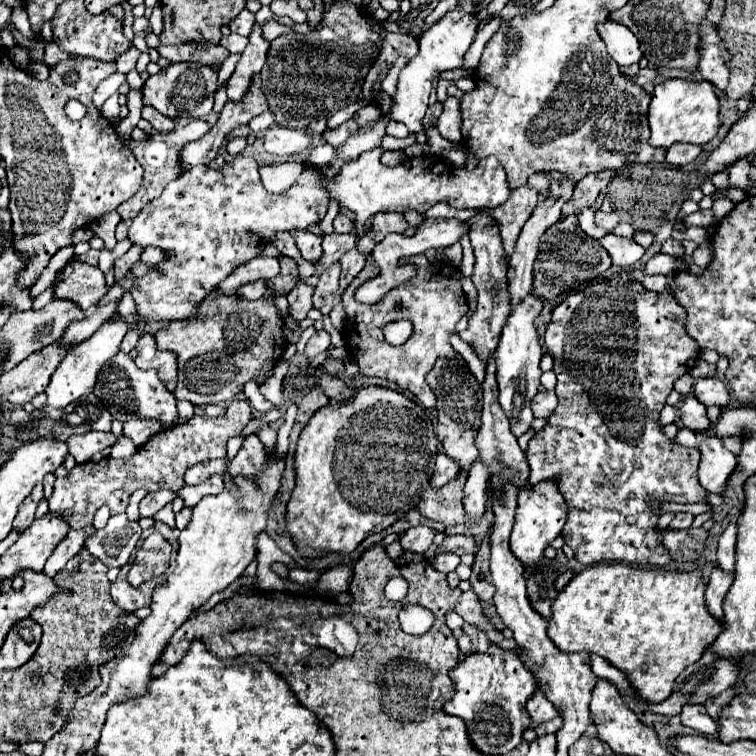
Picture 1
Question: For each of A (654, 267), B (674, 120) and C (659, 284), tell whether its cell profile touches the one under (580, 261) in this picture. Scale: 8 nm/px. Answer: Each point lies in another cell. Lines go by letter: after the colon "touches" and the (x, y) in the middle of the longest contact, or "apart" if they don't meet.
A: apart
B: apart
C: apart

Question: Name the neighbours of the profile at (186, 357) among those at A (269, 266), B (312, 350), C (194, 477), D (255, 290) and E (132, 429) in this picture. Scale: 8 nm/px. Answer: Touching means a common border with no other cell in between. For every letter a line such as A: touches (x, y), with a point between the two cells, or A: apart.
A: touches (223, 294)
B: apart
C: apart
D: touches (248, 299)
E: apart

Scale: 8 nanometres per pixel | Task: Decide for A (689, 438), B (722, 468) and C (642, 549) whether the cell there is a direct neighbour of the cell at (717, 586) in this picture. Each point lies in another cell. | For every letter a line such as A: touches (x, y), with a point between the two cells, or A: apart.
A: apart
B: apart
C: apart

